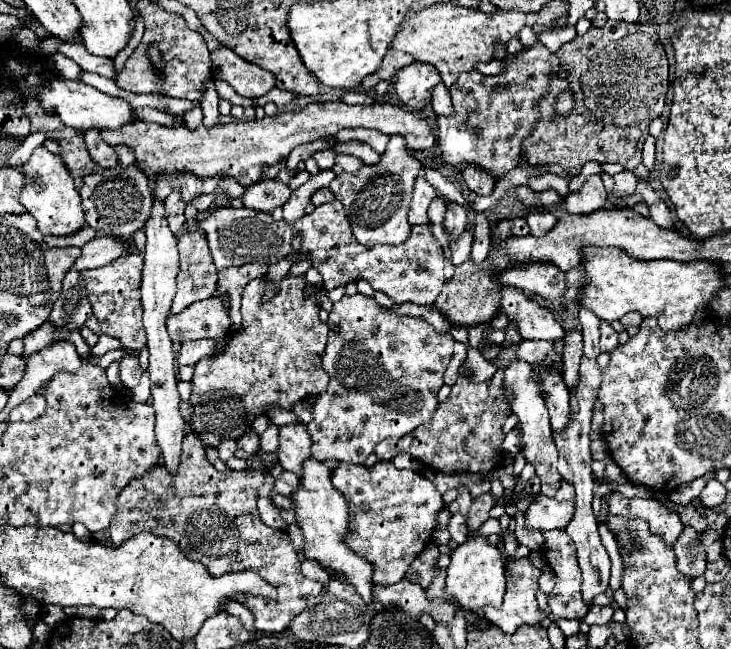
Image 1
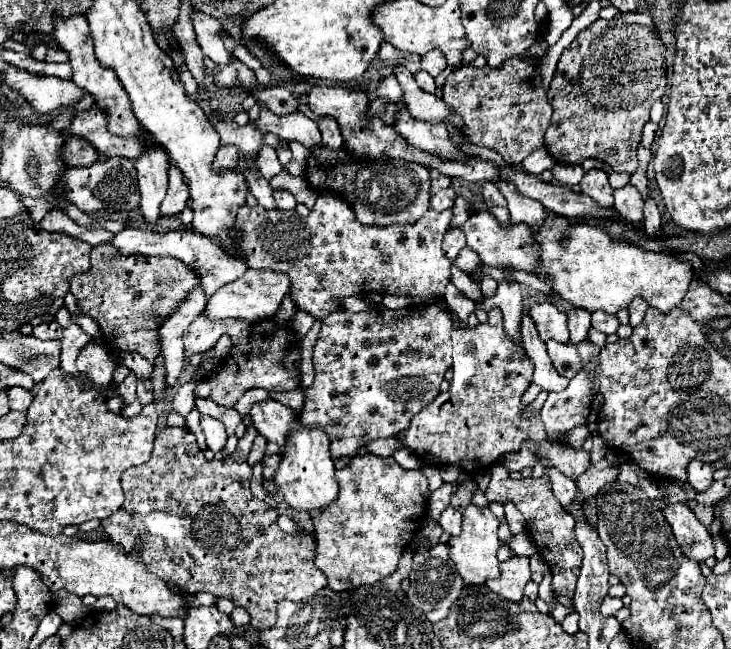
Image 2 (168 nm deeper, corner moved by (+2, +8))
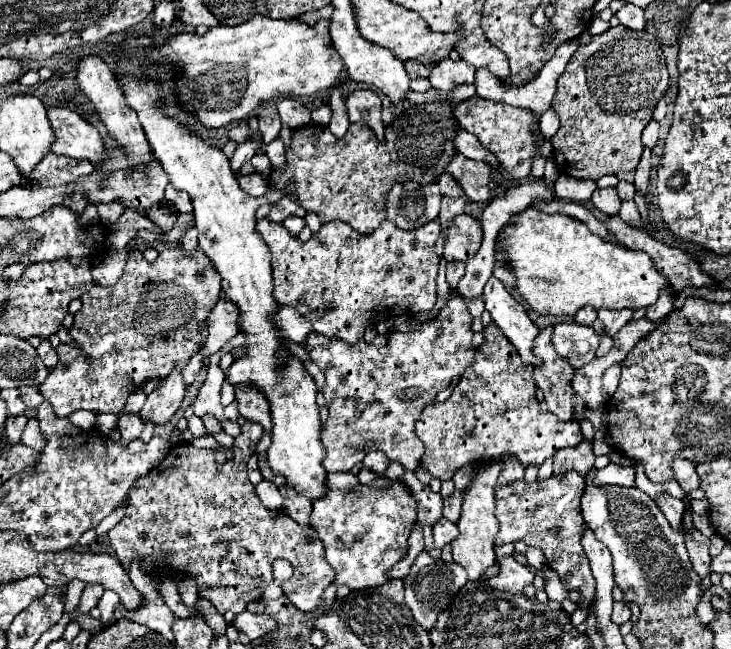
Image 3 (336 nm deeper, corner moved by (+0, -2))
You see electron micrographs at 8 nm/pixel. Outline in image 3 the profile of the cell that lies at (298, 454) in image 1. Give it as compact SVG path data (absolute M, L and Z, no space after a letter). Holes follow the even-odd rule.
M237 384L235 386L235 402L237 402L239 414L243 418L247 418L251 422L259 422L265 432L271 432L269 402L261 390L257 390L249 384Z

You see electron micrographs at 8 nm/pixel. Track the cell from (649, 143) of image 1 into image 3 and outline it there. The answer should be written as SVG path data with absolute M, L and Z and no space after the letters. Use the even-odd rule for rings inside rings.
M651 120L651 122L645 126L645 130L643 130L643 144L645 144L647 148L653 148L653 146L655 146L655 142L657 142L657 132L659 132L659 124L657 124L655 120Z

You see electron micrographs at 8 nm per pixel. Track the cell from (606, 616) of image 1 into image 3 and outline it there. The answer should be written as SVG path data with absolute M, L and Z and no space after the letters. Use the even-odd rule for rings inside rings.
M615 602L613 604L613 614L611 614L611 620L615 622L615 624L623 624L623 622L627 622L631 618L631 610L629 610L629 606L625 604L625 602Z

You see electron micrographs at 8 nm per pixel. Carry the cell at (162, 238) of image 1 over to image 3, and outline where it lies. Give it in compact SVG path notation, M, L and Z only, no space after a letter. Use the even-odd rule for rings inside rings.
M87 56L83 58L83 62L79 64L79 74L77 74L77 82L81 86L81 90L87 94L87 98L95 104L101 120L105 122L109 134L121 144L123 152L127 154L127 160L131 164L143 164L151 158L151 146L143 134L143 128L141 128L141 122L137 118L137 112L133 108L127 106L125 102L125 96L123 96L123 90L119 88L113 72L107 68L107 64L99 58L99 56Z

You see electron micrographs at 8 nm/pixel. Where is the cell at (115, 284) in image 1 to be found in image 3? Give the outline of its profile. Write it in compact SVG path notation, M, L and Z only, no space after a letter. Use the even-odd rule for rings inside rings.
M165 248L165 250L157 256L155 262L147 262L139 250L133 250L133 252L129 254L129 258L127 258L125 274L121 276L121 280L119 280L117 284L113 284L113 286L97 286L97 284L95 284L89 292L85 292L85 294L81 296L83 308L75 314L75 322L73 322L73 326L69 328L69 336L71 336L71 340L75 342L75 346L67 346L67 344L59 344L59 346L57 346L59 364L57 364L57 368L53 368L53 372L47 376L47 380L39 386L43 398L53 406L53 412L55 412L59 418L63 418L63 416L67 416L67 414L71 414L71 412L75 412L75 410L79 410L79 408L91 410L91 412L95 412L95 414L97 414L97 412L117 414L117 412L125 406L125 400L129 398L129 394L141 390L141 386L143 386L145 380L163 378L163 376L167 376L167 374L173 370L173 366L181 366L181 368L183 368L183 366L189 364L189 358L191 358L193 354L197 354L197 350L201 350L201 342L205 340L205 334L207 334L207 330L205 330L205 318L209 316L209 310L213 310L213 306L217 304L219 296L221 296L221 276L217 274L215 266L209 262L209 258L205 256L205 252L203 252L201 248L197 248L197 250L191 252L191 254L179 252L179 250L175 250L175 248Z

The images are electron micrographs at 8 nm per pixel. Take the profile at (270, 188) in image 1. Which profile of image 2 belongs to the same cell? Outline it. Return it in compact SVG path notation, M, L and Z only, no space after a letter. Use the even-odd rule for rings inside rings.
M273 190L273 198L277 202L277 208L291 210L291 208L297 206L297 200L295 200L295 196L289 190Z

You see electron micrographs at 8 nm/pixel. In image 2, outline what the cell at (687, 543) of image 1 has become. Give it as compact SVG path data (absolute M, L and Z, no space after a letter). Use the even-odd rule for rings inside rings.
M667 504L665 518L673 528L683 556L703 562L705 558L715 554L709 530L695 518L687 504Z

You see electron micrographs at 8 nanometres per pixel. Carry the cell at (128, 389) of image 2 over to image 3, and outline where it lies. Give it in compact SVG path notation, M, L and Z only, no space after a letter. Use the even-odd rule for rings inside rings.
M125 414L125 416L119 418L117 430L119 430L119 434L121 434L119 442L127 446L129 442L133 442L133 440L139 438L139 434L141 434L141 430L143 430L143 422L141 422L141 418L139 418L137 414Z

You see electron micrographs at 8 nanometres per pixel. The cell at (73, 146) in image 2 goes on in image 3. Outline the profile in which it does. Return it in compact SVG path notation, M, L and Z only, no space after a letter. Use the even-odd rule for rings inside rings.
M49 152L35 168L33 168L33 182L23 182L29 186L61 186L75 182L83 174L91 174L95 168L91 162L73 160L65 156L57 156Z

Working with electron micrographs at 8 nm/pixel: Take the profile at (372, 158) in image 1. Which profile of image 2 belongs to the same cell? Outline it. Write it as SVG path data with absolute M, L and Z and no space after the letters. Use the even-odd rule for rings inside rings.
M261 106L261 116L255 120L263 132L273 132L283 140L295 140L307 146L309 150L321 146L321 132L317 122L307 118L303 112L291 112L287 116L277 116L265 106Z

